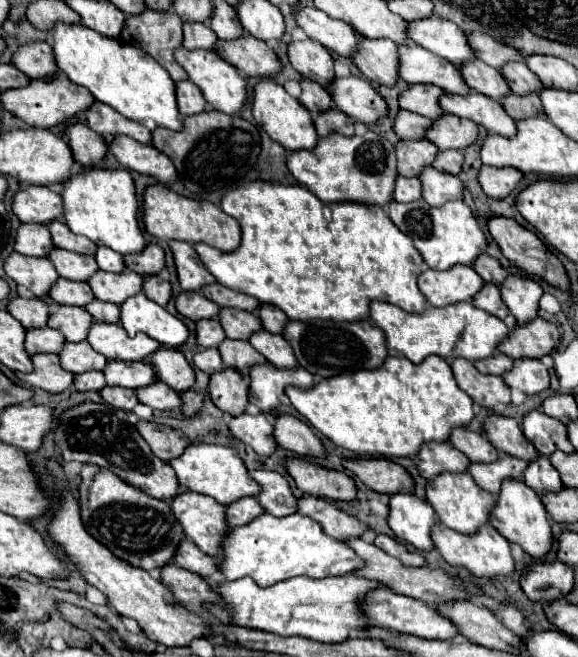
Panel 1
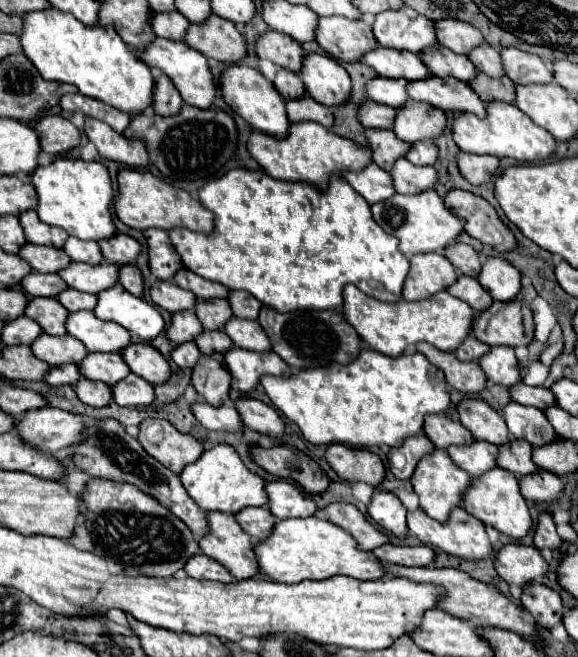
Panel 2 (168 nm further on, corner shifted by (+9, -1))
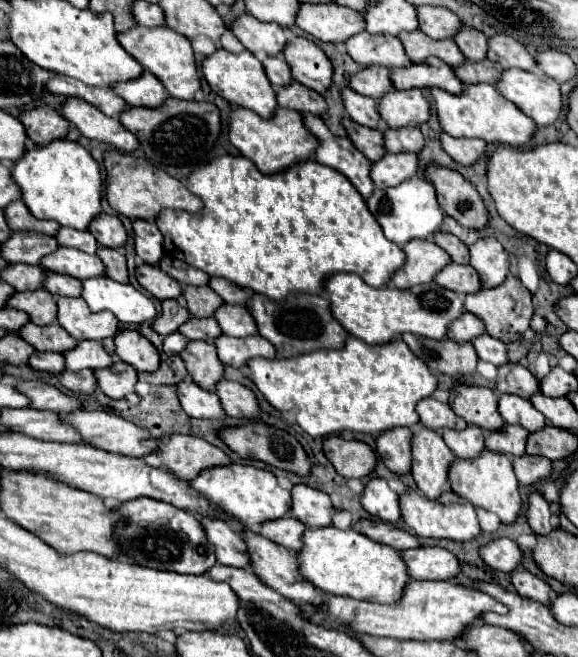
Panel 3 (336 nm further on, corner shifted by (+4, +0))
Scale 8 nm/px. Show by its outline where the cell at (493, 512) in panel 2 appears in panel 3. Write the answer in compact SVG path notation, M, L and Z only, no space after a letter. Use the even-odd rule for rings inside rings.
M485 448L475 458L455 458L449 468L449 484L455 494L469 500L473 506L495 512L501 518L501 522L511 524L517 520L521 512L521 496L517 488L517 478L513 474L513 464L509 456L505 454Z

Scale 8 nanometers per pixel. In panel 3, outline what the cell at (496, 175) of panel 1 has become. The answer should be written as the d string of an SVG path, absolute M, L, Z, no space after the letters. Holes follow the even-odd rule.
M441 132L441 148L459 164L469 166L475 160L485 156L485 146L487 142L479 140L479 138L453 138L445 132Z

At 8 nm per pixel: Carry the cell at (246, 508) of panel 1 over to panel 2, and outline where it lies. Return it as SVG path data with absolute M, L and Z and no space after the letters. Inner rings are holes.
M244 507L234 517L242 531L246 531L254 541L266 539L266 535L270 533L270 523L276 523L274 515L264 507Z

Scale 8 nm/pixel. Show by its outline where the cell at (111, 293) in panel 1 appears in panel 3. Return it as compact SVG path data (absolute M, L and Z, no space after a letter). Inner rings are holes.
M59 246L55 252L43 256L41 266L57 272L57 274L67 274L77 280L83 278L95 278L95 276L105 276L103 262L95 254L87 254L69 246Z

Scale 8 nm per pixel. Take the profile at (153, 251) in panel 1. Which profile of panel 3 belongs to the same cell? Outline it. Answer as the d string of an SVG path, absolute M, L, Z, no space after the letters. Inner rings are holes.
M103 212L91 220L89 232L95 236L95 240L101 246L107 246L107 248L123 246L127 240L127 232L125 232L121 220L117 216L109 216Z

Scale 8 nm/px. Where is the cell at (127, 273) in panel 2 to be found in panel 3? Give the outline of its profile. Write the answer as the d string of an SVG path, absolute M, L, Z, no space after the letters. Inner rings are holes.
M97 246L97 256L103 260L103 264L105 264L105 274L107 274L111 280L129 282L123 250L113 250L113 248L105 248L105 246Z

